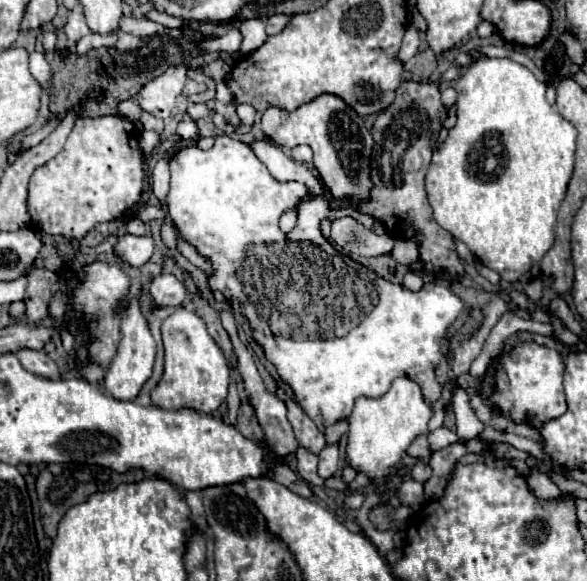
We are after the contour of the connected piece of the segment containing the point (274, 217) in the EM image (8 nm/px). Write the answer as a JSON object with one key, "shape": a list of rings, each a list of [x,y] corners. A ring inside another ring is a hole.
{"shape":[[[222,135],[216,137],[210,151],[184,147],[170,159],[170,173],[168,213],[180,237],[210,261],[212,275],[208,283],[218,301],[244,301],[243,285],[235,275],[238,263],[242,263],[242,247],[266,243],[266,239],[282,239],[278,219],[286,211],[294,209],[298,217],[296,227],[286,235],[288,239],[310,239],[326,253],[337,253],[320,231],[320,221],[328,217],[328,203],[324,199],[310,199],[302,183],[276,181],[242,141]]]}

